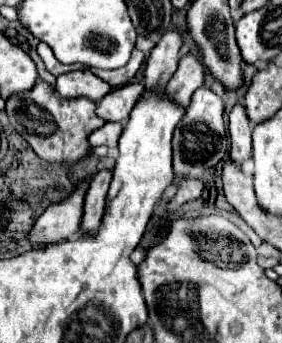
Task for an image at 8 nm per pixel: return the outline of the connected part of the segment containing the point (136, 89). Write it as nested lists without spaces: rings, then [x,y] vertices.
[[[129,83],[123,87],[111,89],[97,105],[97,117],[103,121],[121,121],[125,123],[133,105],[143,95],[145,87],[141,83]]]

